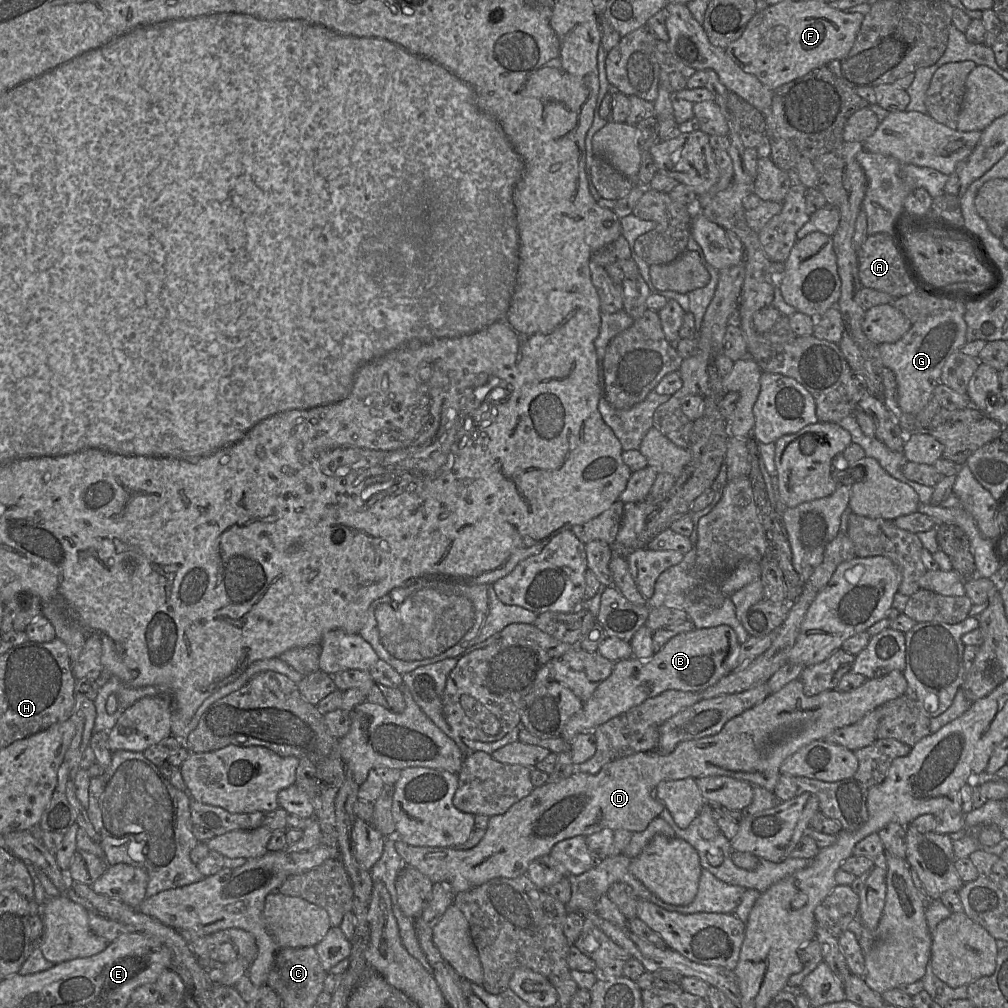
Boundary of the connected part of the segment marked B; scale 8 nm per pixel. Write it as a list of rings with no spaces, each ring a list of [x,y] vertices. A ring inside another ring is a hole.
[[[730,626],[695,628],[671,638],[648,660],[631,657],[616,661],[610,676],[583,703],[582,709],[568,720],[560,737],[571,745],[578,734],[592,732],[599,725],[666,690],[705,690],[736,669],[740,645],[735,631]]]

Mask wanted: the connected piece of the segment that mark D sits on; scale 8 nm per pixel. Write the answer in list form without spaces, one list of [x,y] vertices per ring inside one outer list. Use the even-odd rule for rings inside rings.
[[[898,670],[882,677],[867,679],[852,691],[833,689],[810,697],[804,695],[800,679],[794,679],[779,691],[769,694],[761,703],[727,721],[720,732],[713,736],[680,742],[668,754],[657,750],[638,752],[609,762],[596,774],[575,771],[558,782],[547,782],[534,787],[528,796],[516,802],[504,814],[491,816],[484,837],[471,849],[411,846],[400,839],[395,841],[395,849],[404,862],[404,868],[416,868],[434,884],[449,883],[455,894],[469,891],[493,878],[517,878],[526,874],[533,860],[550,854],[556,843],[567,838],[589,836],[604,828],[613,831],[624,829],[632,833],[644,831],[665,809],[656,795],[656,787],[662,780],[724,775],[745,780],[751,785],[773,792],[780,776],[780,766],[789,756],[813,741],[824,740],[837,729],[857,723],[876,707],[905,695],[906,689],[907,681],[903,672]]]

